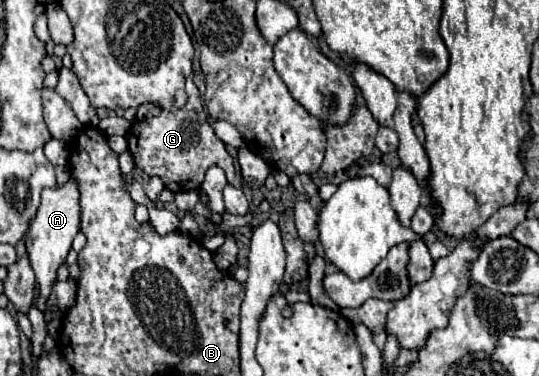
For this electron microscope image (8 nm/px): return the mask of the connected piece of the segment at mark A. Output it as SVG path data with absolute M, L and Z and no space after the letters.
M69 179L65 185L57 185L41 193L41 207L37 209L37 215L31 221L29 231L25 235L25 247L33 263L35 279L41 289L41 297L37 303L41 311L45 311L45 295L49 295L55 283L55 271L59 269L59 265L65 263L65 257L71 249L71 241L79 233L79 223L81 223L81 205L79 205L79 187L75 179Z

